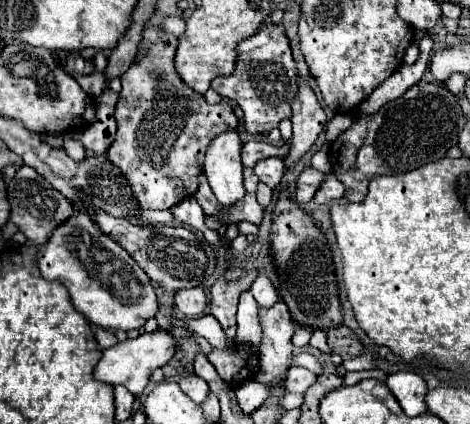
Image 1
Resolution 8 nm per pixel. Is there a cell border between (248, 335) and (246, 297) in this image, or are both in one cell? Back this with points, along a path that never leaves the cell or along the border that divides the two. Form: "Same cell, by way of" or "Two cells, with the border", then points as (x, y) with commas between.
Same cell, by way of (244, 316)

